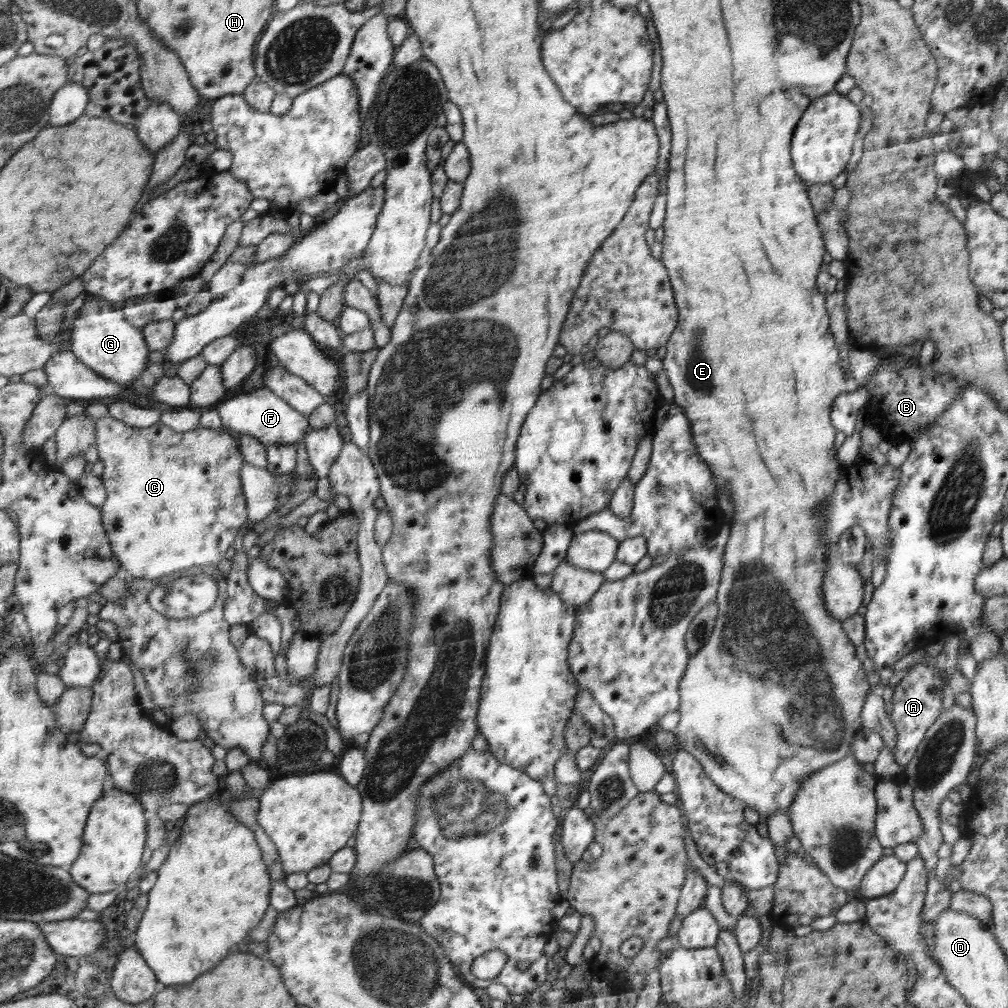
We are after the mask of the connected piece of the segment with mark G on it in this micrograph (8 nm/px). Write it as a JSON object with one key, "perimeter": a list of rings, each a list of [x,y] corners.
{"perimeter":[[[101,297],[86,301],[78,309],[78,316],[69,328],[72,332],[71,341],[64,350],[74,353],[76,358],[107,379],[131,388],[150,364],[148,361],[150,348],[142,330],[131,326],[123,309],[114,308],[112,304],[112,301],[106,301]]]}

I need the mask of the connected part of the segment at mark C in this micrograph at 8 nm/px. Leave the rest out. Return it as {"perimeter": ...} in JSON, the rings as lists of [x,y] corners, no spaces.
{"perimeter":[[[110,415],[95,420],[96,427],[96,450],[100,462],[104,463],[104,471],[101,479],[105,486],[107,497],[103,506],[103,527],[107,530],[108,539],[111,542],[111,550],[114,551],[116,559],[119,560],[121,572],[128,573],[132,577],[150,579],[158,581],[158,578],[170,575],[174,572],[189,569],[192,566],[216,566],[226,559],[226,550],[232,544],[232,540],[238,534],[238,528],[244,524],[246,516],[247,502],[244,502],[242,468],[243,453],[238,452],[236,440],[228,434],[228,427],[218,427],[215,429],[198,428],[188,432],[176,432],[169,426],[158,421],[148,428],[136,428],[128,426],[120,419],[112,418]]]}

